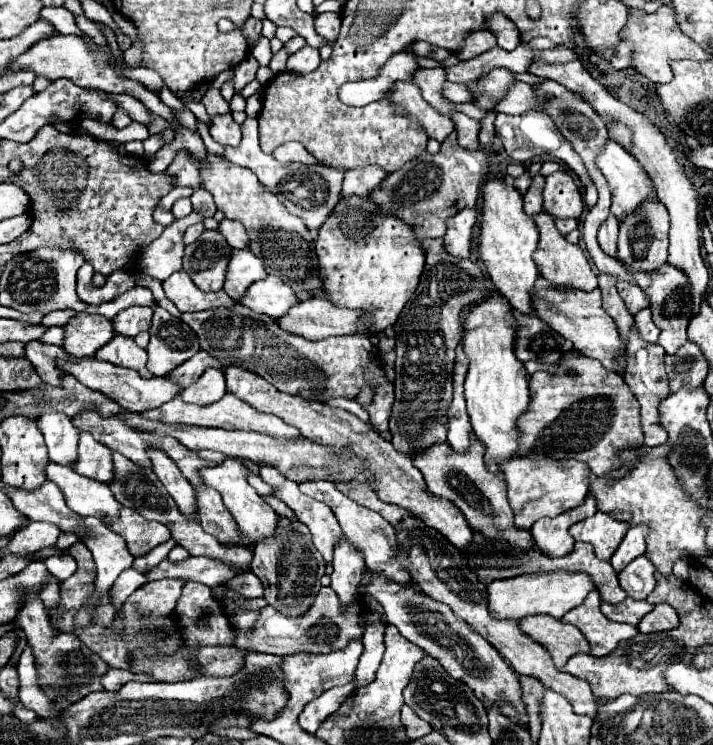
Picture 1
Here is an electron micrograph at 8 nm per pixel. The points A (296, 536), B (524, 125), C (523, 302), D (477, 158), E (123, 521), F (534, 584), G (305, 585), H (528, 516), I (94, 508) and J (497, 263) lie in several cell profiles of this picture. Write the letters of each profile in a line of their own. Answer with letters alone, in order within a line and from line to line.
A G
B
C J
D
E
F
H
I

